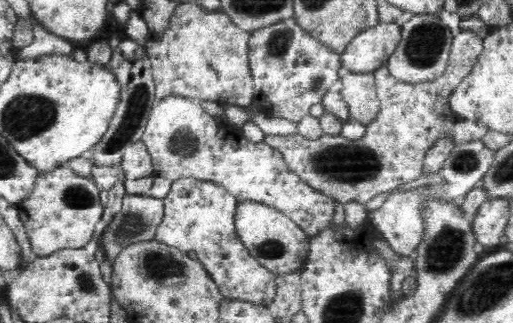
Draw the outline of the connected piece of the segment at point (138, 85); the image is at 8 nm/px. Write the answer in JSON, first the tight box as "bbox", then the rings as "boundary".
{"bbox":[85,37,156,167],"boundary":[[[121,37],[121,42],[112,50],[108,63],[113,68],[117,81],[121,83],[121,100],[117,104],[115,116],[109,122],[105,137],[101,138],[101,141],[85,155],[93,167],[120,165],[124,158],[125,149],[142,141],[147,118],[156,103],[155,81],[153,81],[151,61],[149,61],[146,47],[137,44],[133,39]]]}

